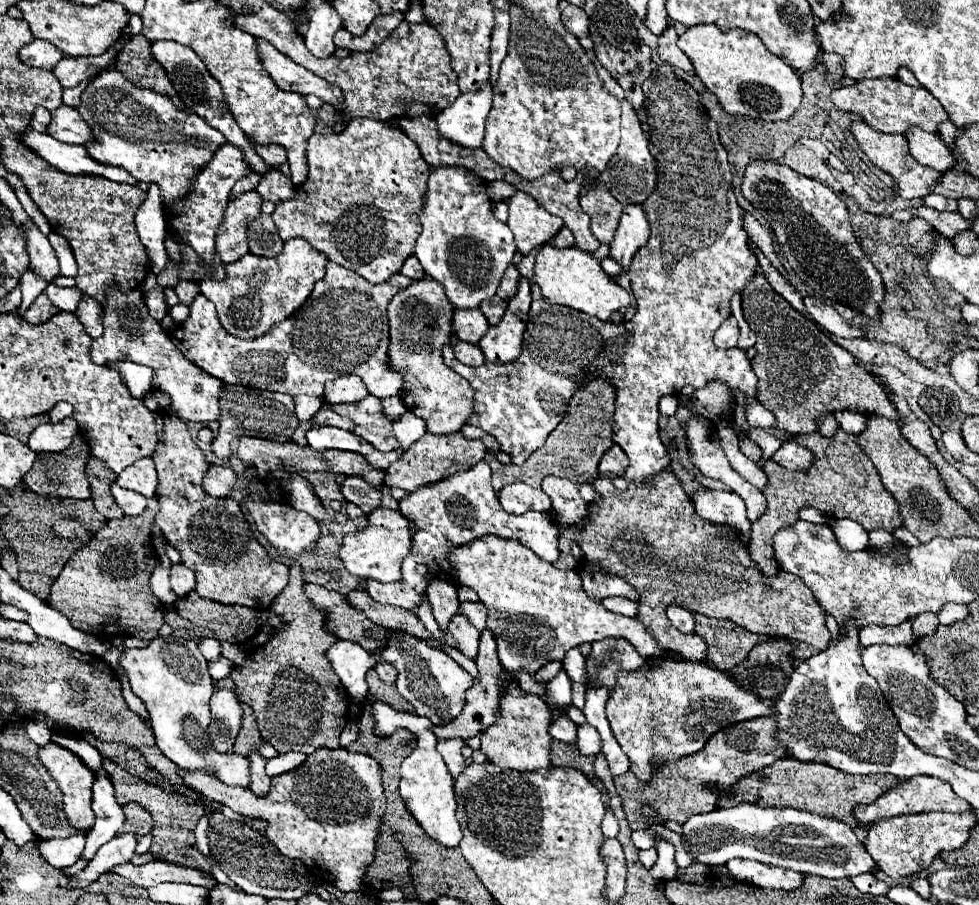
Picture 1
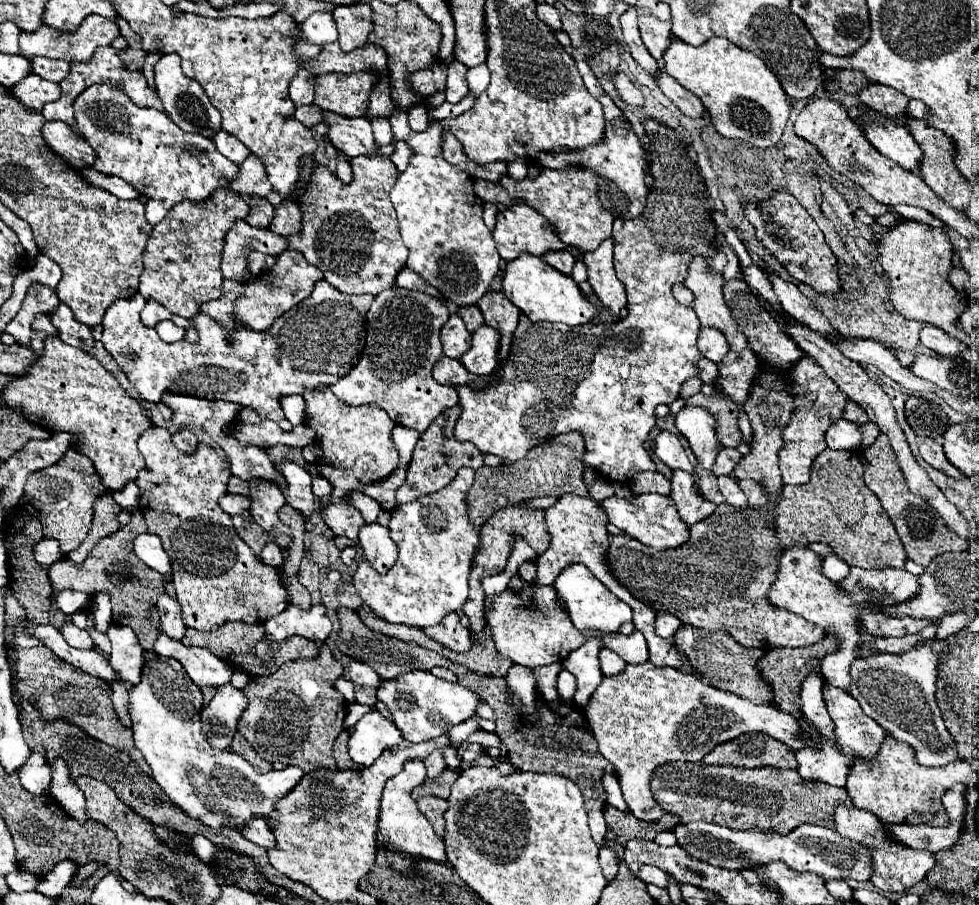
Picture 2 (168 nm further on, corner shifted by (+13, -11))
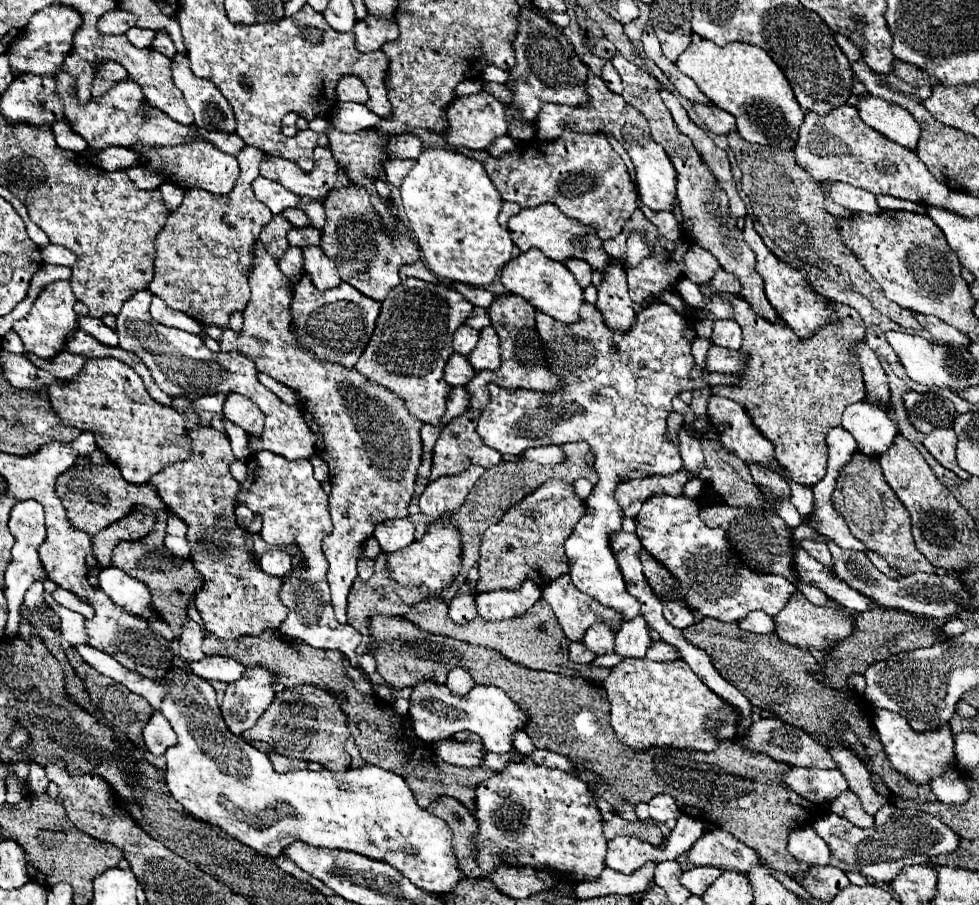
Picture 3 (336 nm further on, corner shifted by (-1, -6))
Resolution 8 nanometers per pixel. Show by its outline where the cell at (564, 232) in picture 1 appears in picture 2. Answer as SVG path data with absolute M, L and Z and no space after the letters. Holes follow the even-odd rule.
M562 249L562 251L550 251L542 257L548 265L552 265L554 269L570 275L572 273L572 267L574 267L574 255L568 251L568 249Z

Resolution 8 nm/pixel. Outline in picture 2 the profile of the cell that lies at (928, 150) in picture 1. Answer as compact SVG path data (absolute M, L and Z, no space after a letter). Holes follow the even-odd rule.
M872 119L864 125L864 133L866 139L888 159L898 163L906 171L918 173L918 165L922 163L922 149L914 141L914 137L910 137L910 131L906 127L900 127L888 119Z

